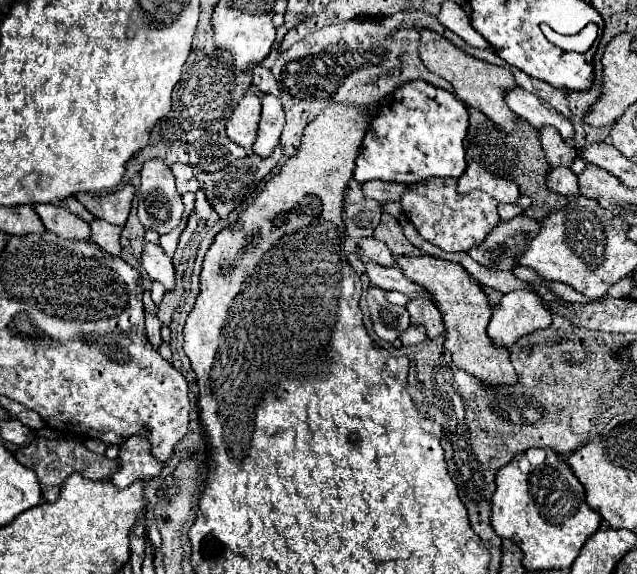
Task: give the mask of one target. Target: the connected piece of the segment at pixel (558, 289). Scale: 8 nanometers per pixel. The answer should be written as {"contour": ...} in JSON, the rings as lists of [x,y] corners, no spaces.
{"contour":[[[545,282],[545,286],[553,294],[557,294],[559,298],[563,298],[563,300],[569,300],[569,302],[585,302],[585,296],[579,294],[579,292],[575,292],[571,286],[565,286],[565,284],[557,284],[555,286],[555,282]]]}

